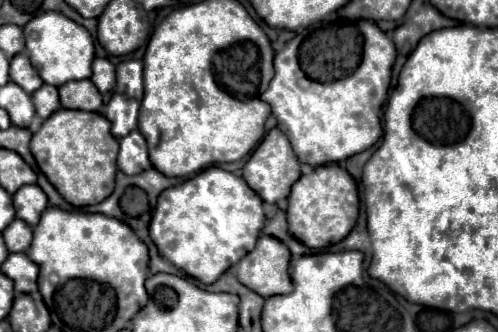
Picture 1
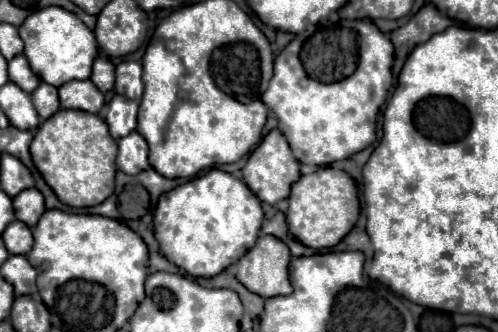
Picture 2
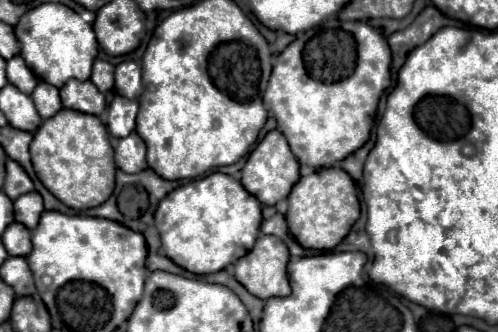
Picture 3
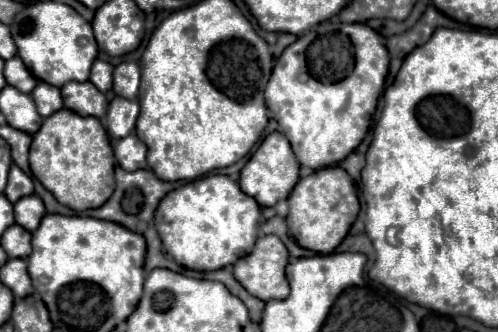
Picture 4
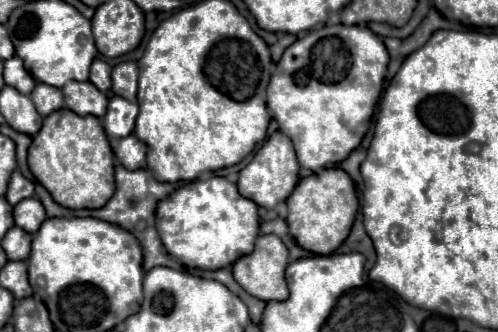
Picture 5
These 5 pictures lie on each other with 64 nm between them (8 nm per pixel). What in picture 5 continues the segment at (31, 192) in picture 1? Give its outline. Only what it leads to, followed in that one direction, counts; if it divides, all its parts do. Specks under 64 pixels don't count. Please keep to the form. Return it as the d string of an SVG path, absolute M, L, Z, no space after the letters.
M36 198L22 200L20 204L14 206L14 220L18 228L34 234L40 228L40 224L46 220L44 206Z

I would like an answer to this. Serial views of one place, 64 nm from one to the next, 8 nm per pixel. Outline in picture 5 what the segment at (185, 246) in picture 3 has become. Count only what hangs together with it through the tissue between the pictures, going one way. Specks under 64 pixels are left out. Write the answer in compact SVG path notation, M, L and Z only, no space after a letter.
M210 176L180 186L168 198L160 200L156 210L156 230L168 254L182 266L200 270L220 270L232 266L240 256L250 254L260 232L258 226L258 206L240 196L236 184L222 176Z

